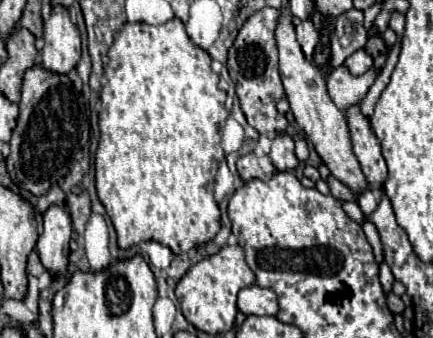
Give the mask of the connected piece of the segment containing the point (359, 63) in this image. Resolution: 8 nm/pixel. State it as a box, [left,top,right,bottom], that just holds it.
[344,49,372,77]

